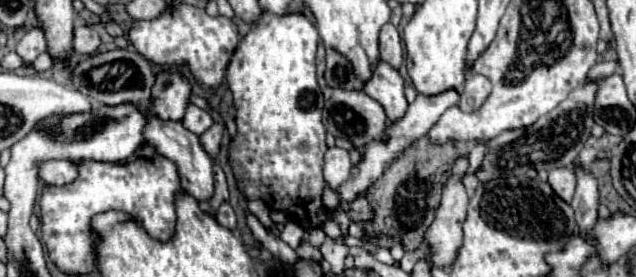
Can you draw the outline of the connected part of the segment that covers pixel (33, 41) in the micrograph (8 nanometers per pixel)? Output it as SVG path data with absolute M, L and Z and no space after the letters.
M42 29L26 31L26 35L16 45L16 53L20 55L24 67L32 67L34 59L44 51L46 51L46 39L42 35Z

